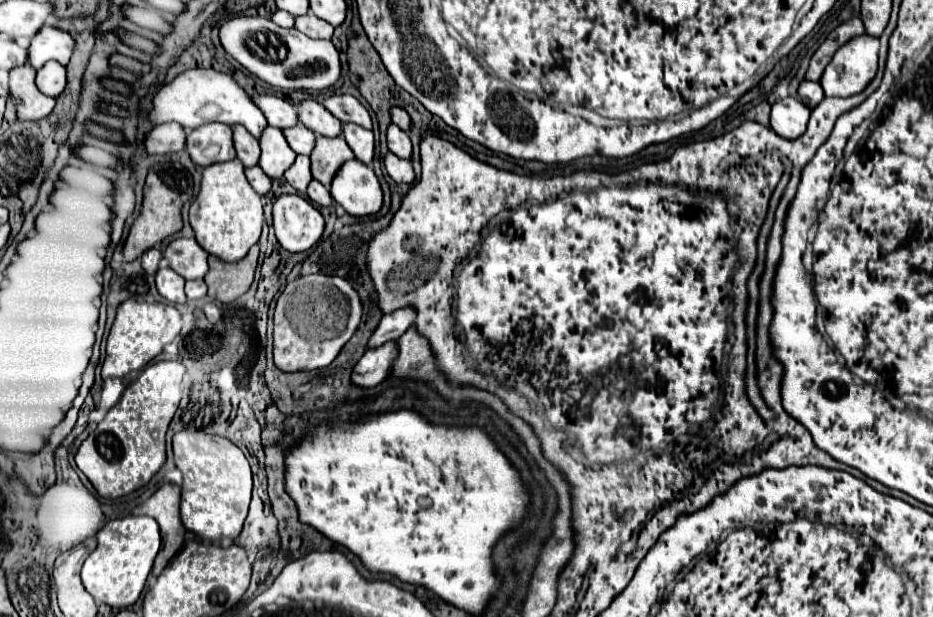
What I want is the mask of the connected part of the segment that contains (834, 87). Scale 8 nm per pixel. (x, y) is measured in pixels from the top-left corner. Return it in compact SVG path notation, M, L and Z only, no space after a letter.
M860 35L854 37L850 43L846 43L846 47L840 47L834 55L834 59L830 61L830 67L826 67L820 85L824 89L826 97L850 97L860 93L876 75L878 69L878 39L870 37L870 35Z

